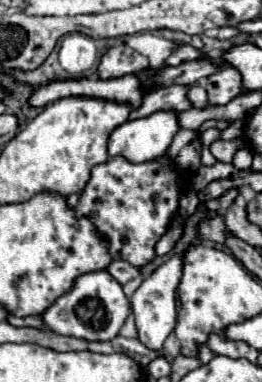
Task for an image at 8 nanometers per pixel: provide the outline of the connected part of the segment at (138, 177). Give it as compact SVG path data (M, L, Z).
M111 157L109 161L97 165L91 173L89 185L81 193L81 201L75 207L79 217L89 217L99 235L109 239L109 253L113 259L125 259L135 267L147 265L155 257L155 243L159 237L169 229L173 215L177 213L177 203L183 193L183 177L177 173L171 165L159 165L157 161L147 161L147 163L129 163L125 157Z

